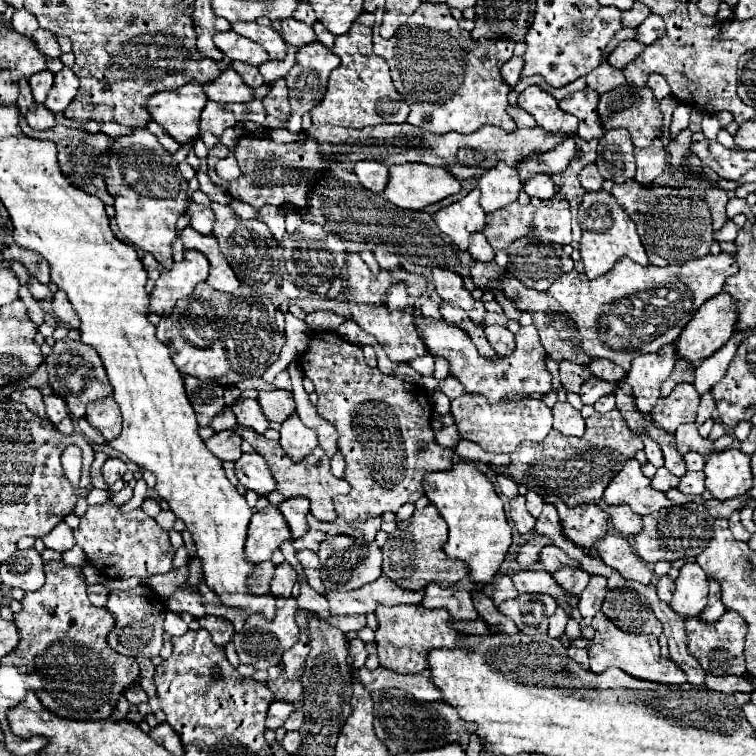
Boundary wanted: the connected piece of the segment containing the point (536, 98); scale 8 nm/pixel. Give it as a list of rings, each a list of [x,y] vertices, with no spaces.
[[[530,85],[518,95],[518,107],[528,111],[548,133],[574,133],[578,129],[576,117],[564,113],[558,101],[538,85]]]

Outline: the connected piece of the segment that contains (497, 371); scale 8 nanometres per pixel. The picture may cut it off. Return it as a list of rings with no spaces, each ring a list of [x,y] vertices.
[[[398,283],[394,285],[388,295],[388,309],[408,309],[414,313],[414,321],[416,321],[416,327],[418,327],[418,333],[422,337],[422,341],[426,343],[428,351],[434,355],[434,357],[444,357],[450,361],[450,375],[456,377],[464,387],[466,391],[470,393],[480,393],[484,395],[488,401],[502,401],[508,393],[512,391],[518,391],[518,393],[548,393],[552,389],[552,375],[548,373],[546,369],[546,363],[544,363],[544,347],[538,339],[538,329],[534,325],[530,327],[520,327],[520,331],[516,333],[516,349],[512,355],[508,357],[498,357],[496,361],[488,361],[484,357],[478,355],[476,347],[472,345],[472,339],[458,327],[454,325],[448,325],[446,321],[430,321],[426,317],[422,317],[414,307],[406,307],[406,287],[404,283]]]

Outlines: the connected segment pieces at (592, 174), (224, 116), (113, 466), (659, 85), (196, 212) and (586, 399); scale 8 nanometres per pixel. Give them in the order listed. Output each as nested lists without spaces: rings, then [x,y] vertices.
[[[590,163],[590,165],[586,165],[582,171],[580,171],[580,183],[582,183],[582,187],[586,189],[586,191],[600,191],[602,189],[602,177],[600,177],[600,173],[598,173],[598,169],[596,169],[596,165],[594,163]]]
[[[208,101],[208,105],[202,111],[202,117],[200,117],[200,135],[210,131],[212,135],[220,137],[224,133],[224,129],[234,127],[234,125],[236,125],[234,115],[230,111],[224,111],[222,103]]]
[[[108,459],[102,467],[102,475],[104,475],[104,481],[106,481],[108,487],[112,483],[116,483],[118,479],[122,479],[124,473],[126,473],[126,463],[120,461],[120,459]]]
[[[652,73],[652,75],[648,77],[648,85],[650,85],[650,89],[654,91],[654,95],[656,95],[658,101],[670,95],[670,87],[668,87],[668,83],[666,83],[666,79],[664,79],[662,75]]]
[[[190,201],[188,209],[186,209],[186,215],[190,217],[190,227],[192,229],[196,229],[202,235],[210,235],[212,225],[214,225],[214,213],[208,205],[200,205],[200,203]]]
[[[584,381],[580,389],[580,399],[584,405],[594,405],[600,397],[614,393],[616,387],[618,387],[616,383],[608,383],[608,381]]]

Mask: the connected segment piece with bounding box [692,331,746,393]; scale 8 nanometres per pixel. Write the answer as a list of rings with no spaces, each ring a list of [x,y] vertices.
[[[746,331],[734,333],[730,337],[730,341],[722,349],[718,349],[712,357],[704,359],[700,367],[696,367],[696,371],[694,371],[694,383],[692,385],[694,385],[694,389],[698,393],[710,391],[724,377],[726,367],[730,365],[732,357],[734,357],[734,353],[736,353],[736,349],[738,349],[738,345],[740,345],[740,341],[744,337],[746,337]]]

